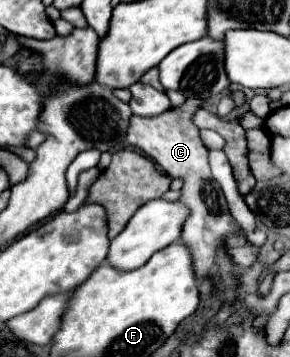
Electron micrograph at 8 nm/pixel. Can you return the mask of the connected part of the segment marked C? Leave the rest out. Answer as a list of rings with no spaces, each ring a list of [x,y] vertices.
[[[187,99],[181,107],[171,107],[165,115],[157,117],[139,117],[131,115],[131,125],[127,129],[127,143],[147,157],[151,157],[169,177],[177,177],[183,181],[179,203],[189,207],[189,219],[185,219],[185,227],[181,231],[183,243],[193,251],[193,265],[197,277],[211,277],[219,287],[235,289],[237,277],[233,275],[233,261],[225,255],[221,247],[221,239],[229,233],[239,231],[239,225],[231,217],[223,191],[219,183],[213,179],[209,169],[209,151],[203,147],[199,139],[199,129],[191,123],[193,113],[201,107],[199,99]]]

